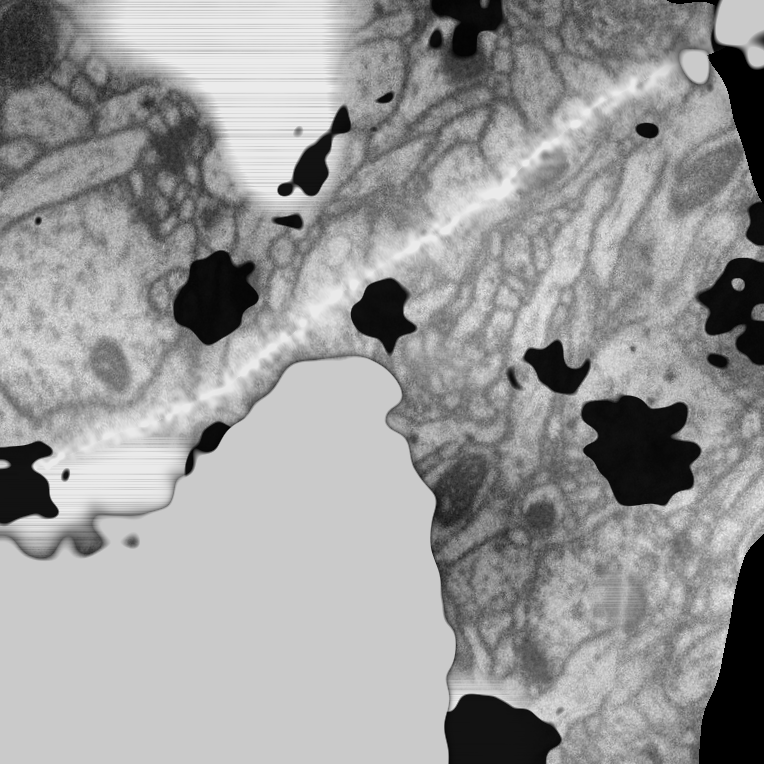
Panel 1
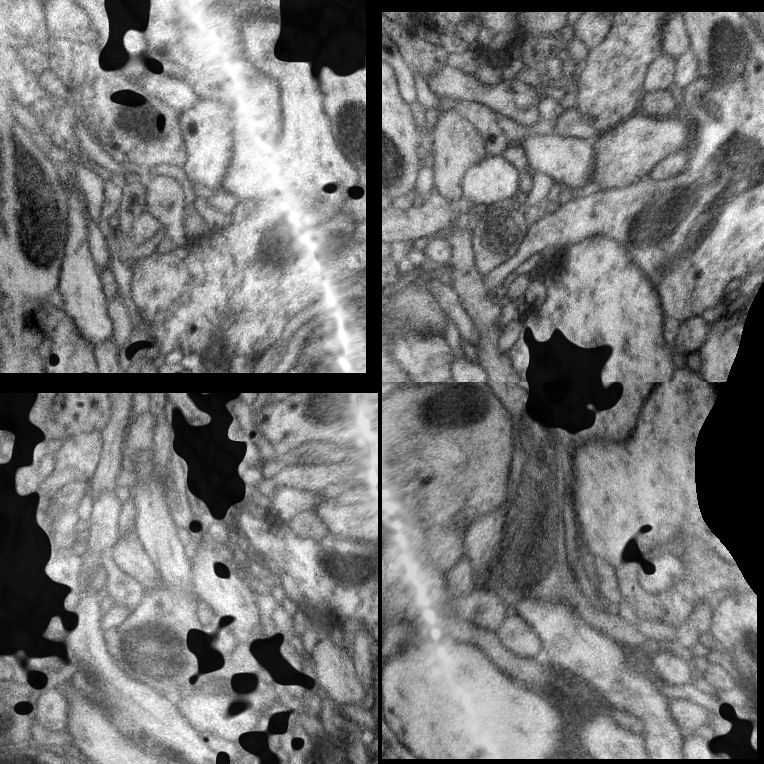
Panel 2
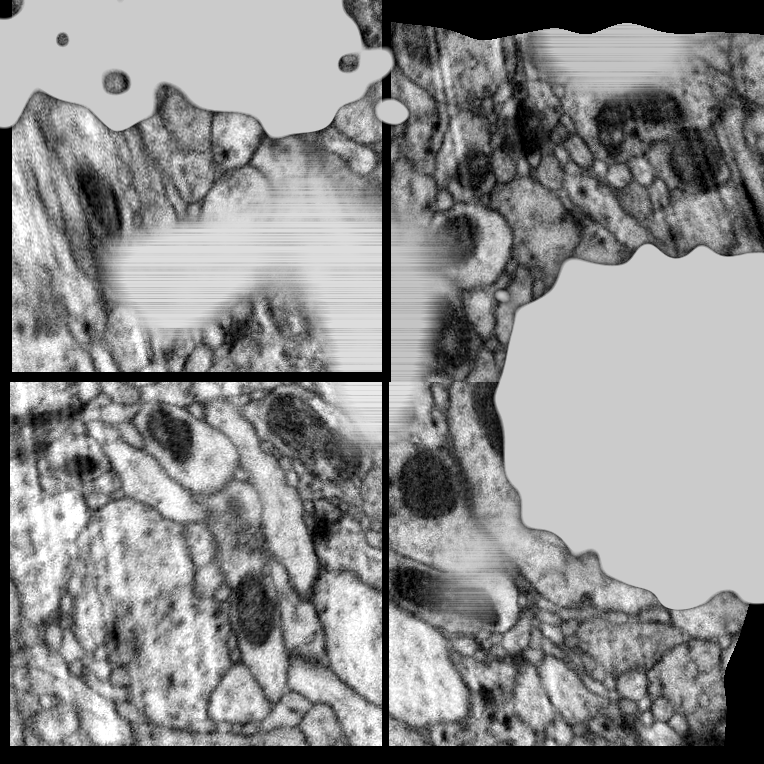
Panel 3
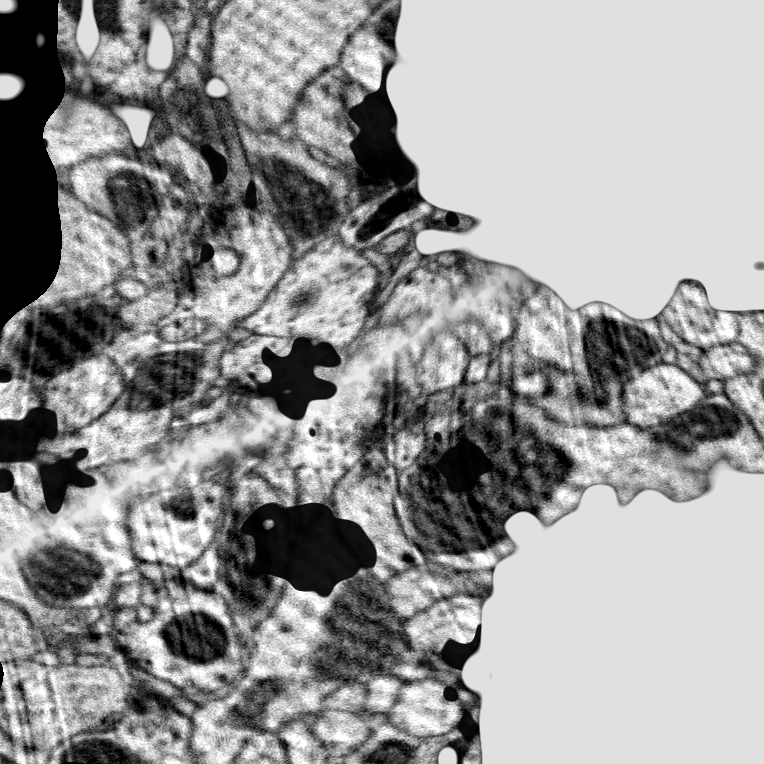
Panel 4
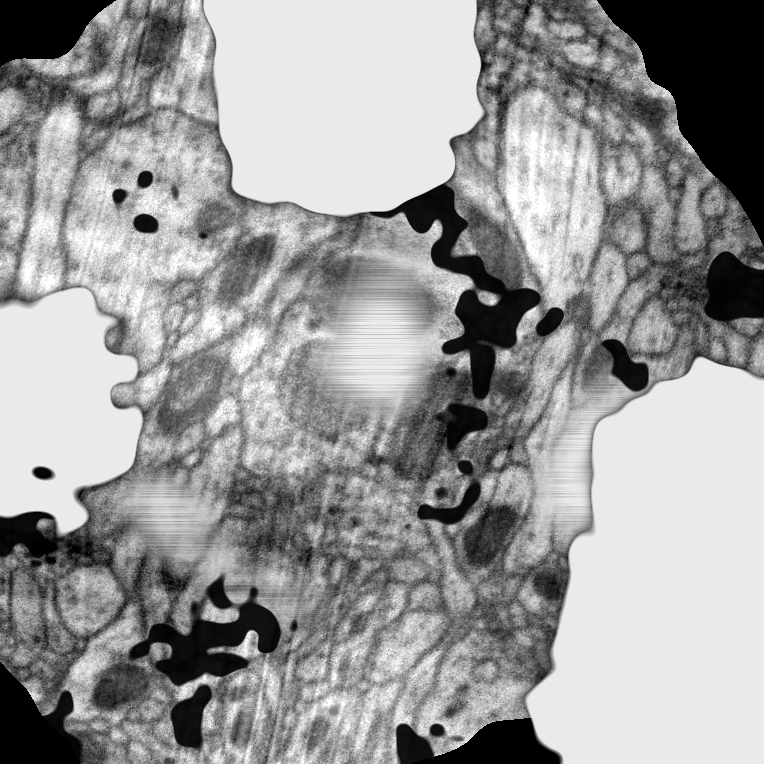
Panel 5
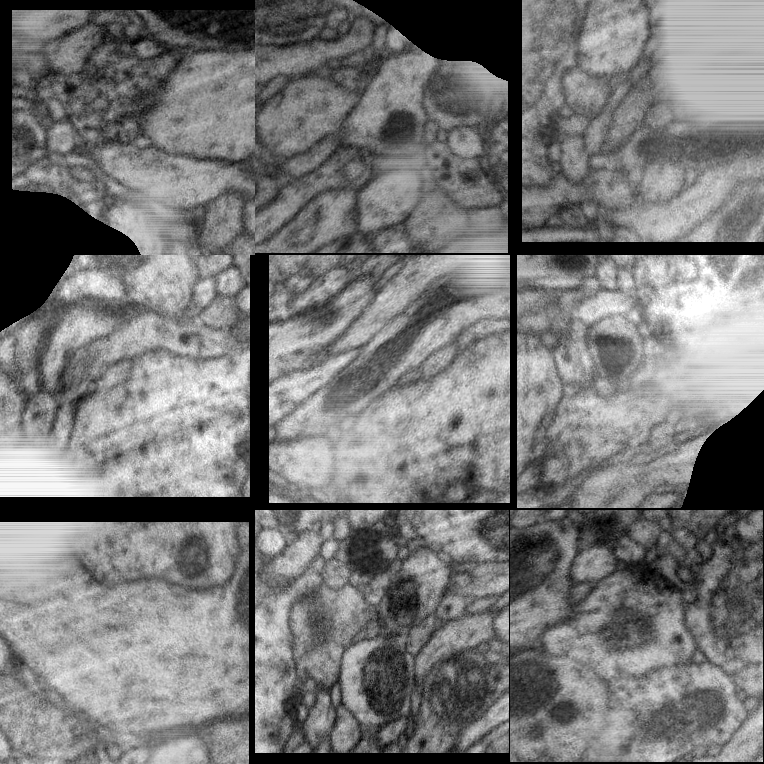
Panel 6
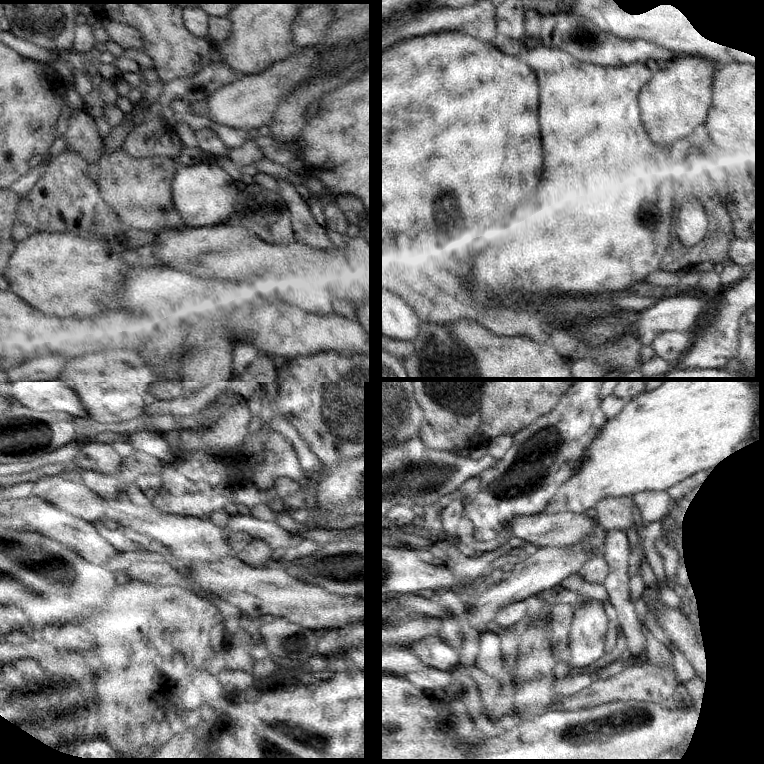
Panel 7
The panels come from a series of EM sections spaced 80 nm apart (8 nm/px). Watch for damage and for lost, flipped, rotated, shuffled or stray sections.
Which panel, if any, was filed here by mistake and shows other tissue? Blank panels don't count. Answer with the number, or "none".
4

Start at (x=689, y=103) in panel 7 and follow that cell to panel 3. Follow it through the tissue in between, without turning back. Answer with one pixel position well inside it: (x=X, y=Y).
(x=706, y=614)

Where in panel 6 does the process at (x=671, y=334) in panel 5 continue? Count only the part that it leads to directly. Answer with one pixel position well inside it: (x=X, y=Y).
(x=305, y=462)

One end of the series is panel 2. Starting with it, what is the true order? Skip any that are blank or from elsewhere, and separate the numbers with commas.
2, 7, 1, 5, 3, 6

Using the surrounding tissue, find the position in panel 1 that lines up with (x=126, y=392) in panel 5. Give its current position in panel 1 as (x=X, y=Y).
(x=207, y=217)

